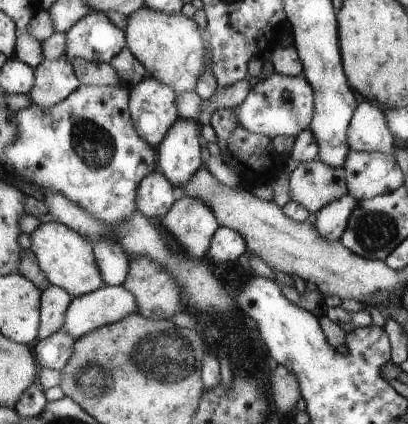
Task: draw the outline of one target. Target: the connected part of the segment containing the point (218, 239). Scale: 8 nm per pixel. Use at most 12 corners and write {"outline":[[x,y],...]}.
{"outline":[[220,226],[212,235],[206,257],[234,261],[246,253],[240,233]]}

